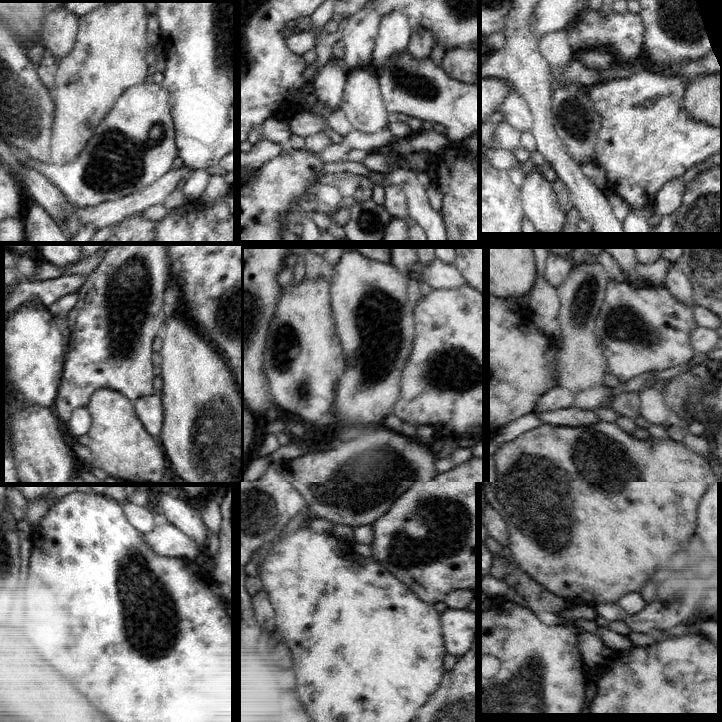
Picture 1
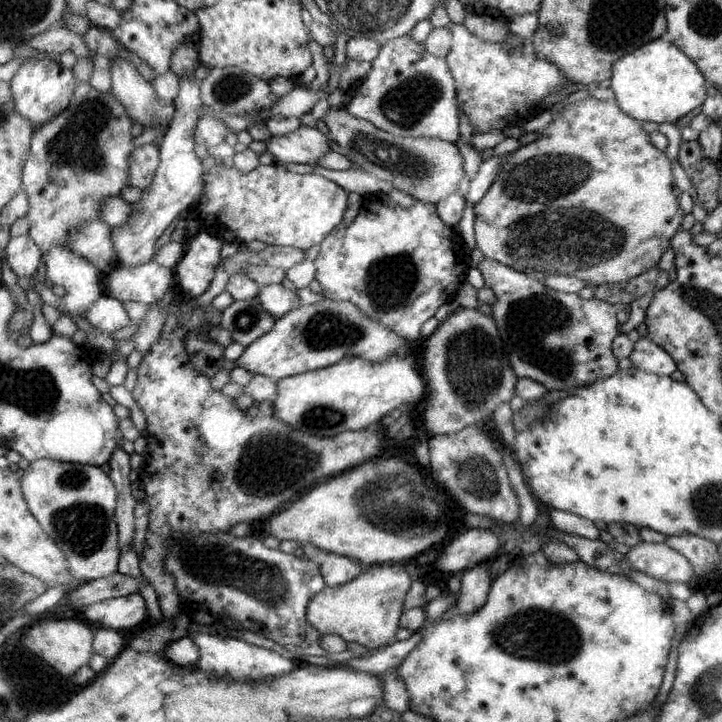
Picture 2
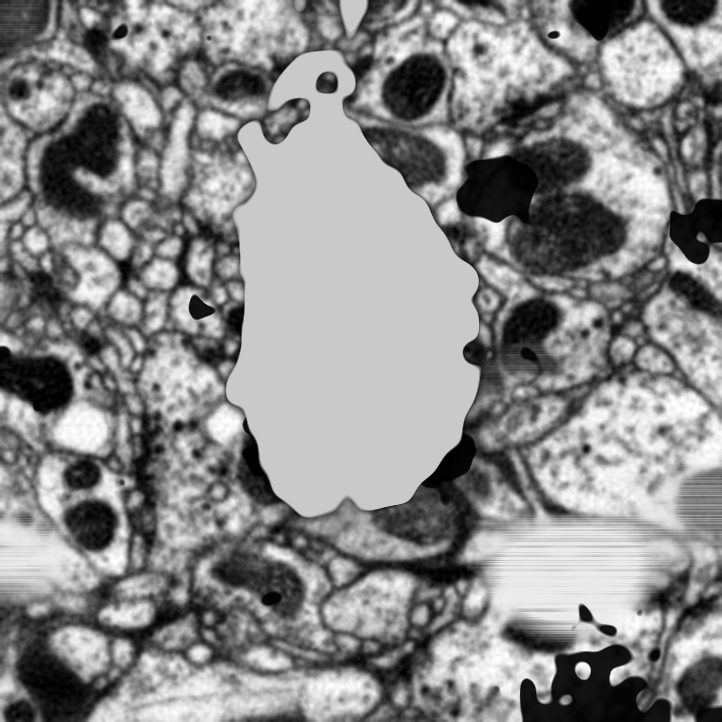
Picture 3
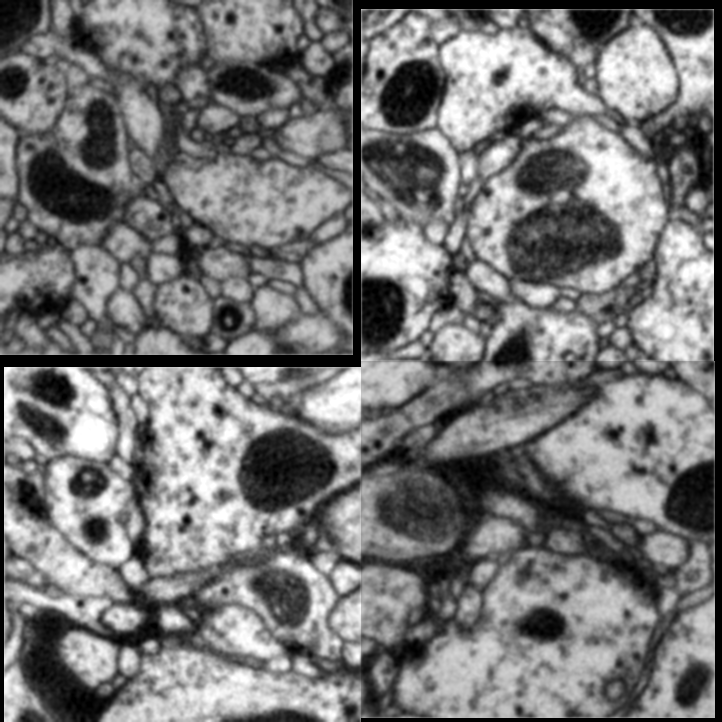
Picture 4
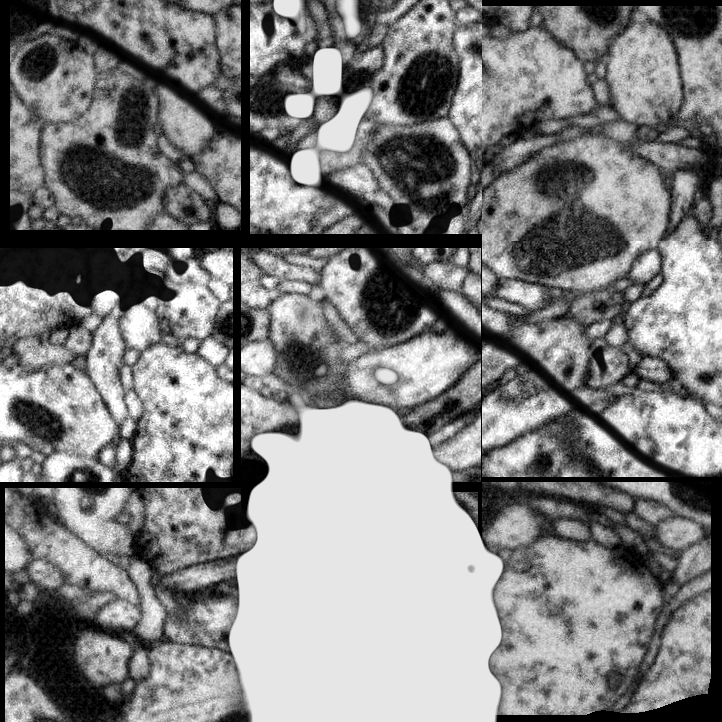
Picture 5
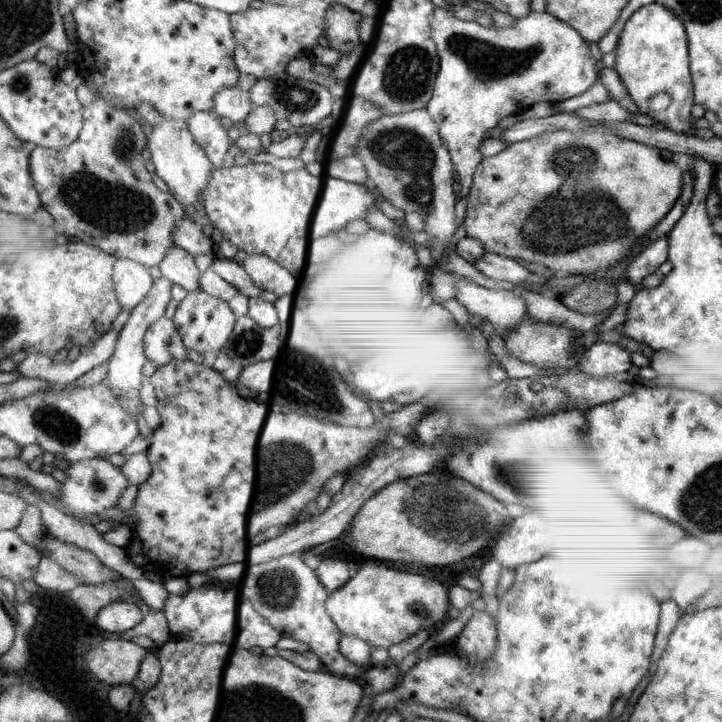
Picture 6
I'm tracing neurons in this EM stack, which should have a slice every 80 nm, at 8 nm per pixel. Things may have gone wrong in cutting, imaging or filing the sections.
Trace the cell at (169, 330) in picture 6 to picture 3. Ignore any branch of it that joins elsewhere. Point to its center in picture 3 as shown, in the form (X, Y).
(127, 310)

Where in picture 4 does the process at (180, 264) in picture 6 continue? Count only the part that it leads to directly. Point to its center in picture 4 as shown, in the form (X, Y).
(125, 242)

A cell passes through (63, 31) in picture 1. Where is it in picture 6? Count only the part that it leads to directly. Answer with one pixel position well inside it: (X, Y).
(4, 554)

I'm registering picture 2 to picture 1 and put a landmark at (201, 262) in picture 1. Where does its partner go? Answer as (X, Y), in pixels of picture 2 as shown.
(204, 492)

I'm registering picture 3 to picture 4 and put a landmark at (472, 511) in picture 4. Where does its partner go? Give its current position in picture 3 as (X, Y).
(479, 516)

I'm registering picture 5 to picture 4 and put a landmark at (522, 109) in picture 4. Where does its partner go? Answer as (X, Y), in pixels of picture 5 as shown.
(525, 112)

